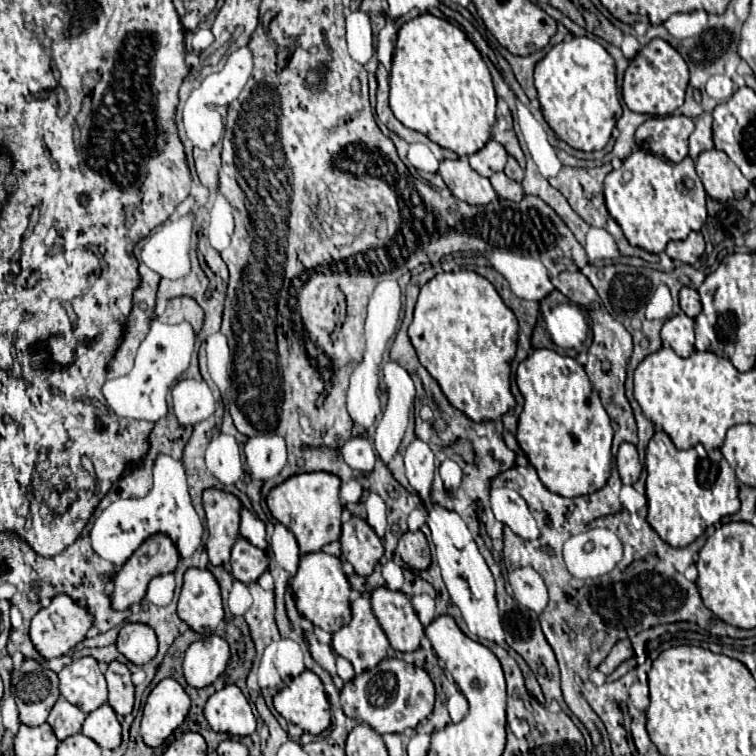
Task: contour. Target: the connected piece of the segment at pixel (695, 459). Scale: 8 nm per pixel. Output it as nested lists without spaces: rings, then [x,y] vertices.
[[[657,431],[645,455],[647,467],[647,523],[655,533],[671,547],[687,547],[705,529],[717,523],[725,515],[733,515],[739,509],[737,479],[727,459],[717,453],[707,453],[703,445],[695,445],[687,451],[677,449],[665,431]]]

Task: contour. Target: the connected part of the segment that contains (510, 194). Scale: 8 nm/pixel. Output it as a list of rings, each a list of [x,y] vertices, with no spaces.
[[[503,171],[491,175],[491,185],[493,185],[493,189],[497,191],[497,195],[503,197],[503,199],[509,199],[509,201],[521,201],[521,197],[523,197],[521,185],[519,185],[517,181],[509,179]]]

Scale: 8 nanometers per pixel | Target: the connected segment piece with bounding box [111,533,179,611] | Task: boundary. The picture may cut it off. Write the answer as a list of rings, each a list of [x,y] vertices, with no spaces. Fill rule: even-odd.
[[[161,533],[149,537],[123,565],[121,569],[117,571],[117,577],[113,577],[113,593],[111,593],[111,609],[115,611],[125,611],[129,609],[131,605],[139,603],[145,593],[147,593],[147,585],[153,577],[157,575],[165,575],[165,573],[171,573],[175,571],[177,567],[177,561],[179,561],[179,553],[177,553],[177,547],[173,545],[173,541]]]

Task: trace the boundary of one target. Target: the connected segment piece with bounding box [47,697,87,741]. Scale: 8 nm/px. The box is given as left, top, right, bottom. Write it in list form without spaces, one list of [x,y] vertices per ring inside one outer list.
[[[63,697],[53,705],[47,723],[51,725],[53,733],[57,735],[59,741],[75,735],[81,731],[81,725],[85,721],[85,713],[81,709],[77,709],[75,705],[71,705],[69,701],[65,701]]]

